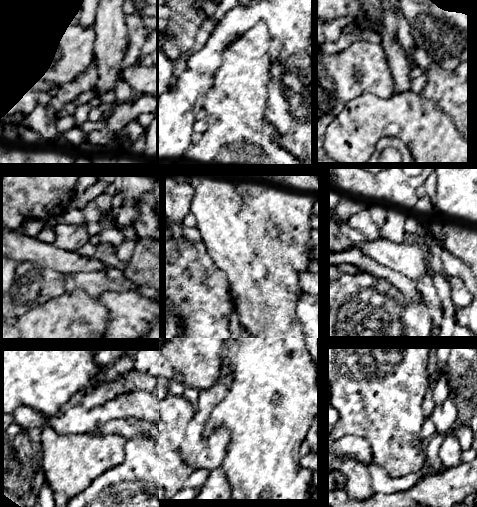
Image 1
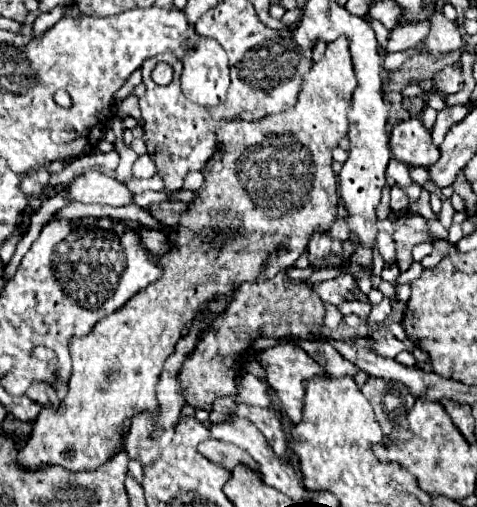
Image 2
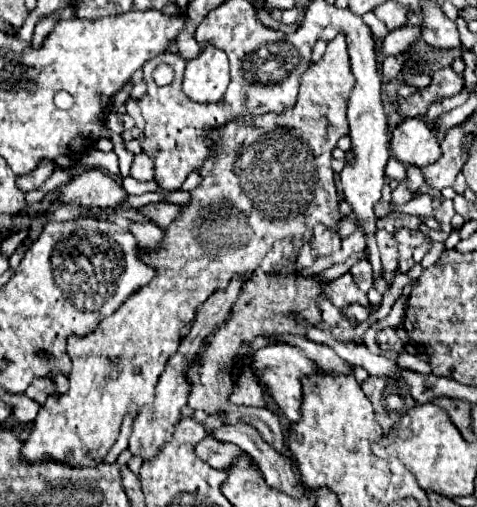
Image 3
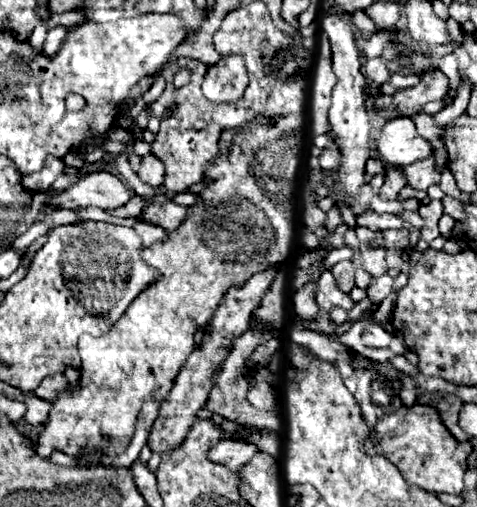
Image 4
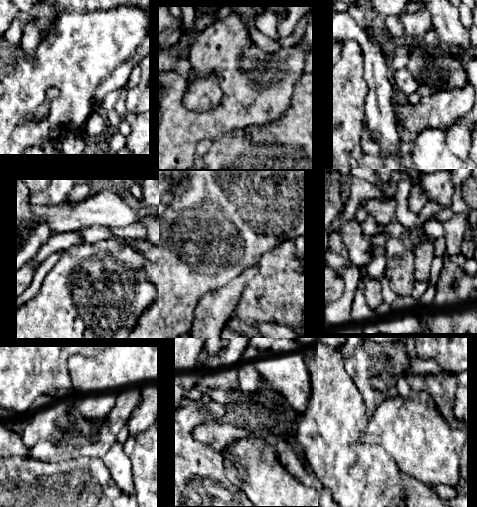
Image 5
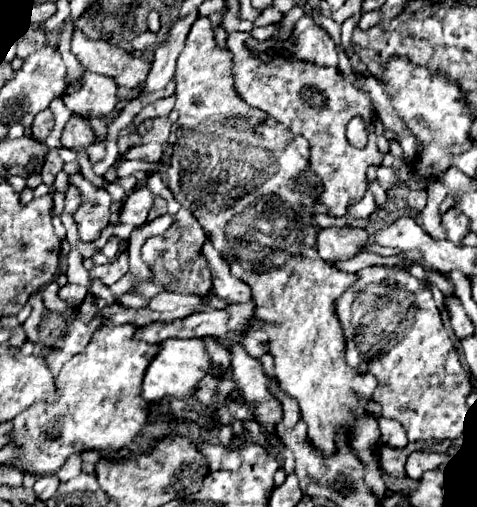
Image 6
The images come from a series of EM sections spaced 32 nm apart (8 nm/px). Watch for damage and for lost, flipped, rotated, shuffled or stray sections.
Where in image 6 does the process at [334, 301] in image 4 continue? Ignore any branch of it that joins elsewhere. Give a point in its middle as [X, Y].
[108, 273]

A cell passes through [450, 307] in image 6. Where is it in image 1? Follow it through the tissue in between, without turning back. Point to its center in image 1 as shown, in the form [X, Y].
[444, 415]

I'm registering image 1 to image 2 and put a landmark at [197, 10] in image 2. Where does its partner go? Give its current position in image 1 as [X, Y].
[397, 81]

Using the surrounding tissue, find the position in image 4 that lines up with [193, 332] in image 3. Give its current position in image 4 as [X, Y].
[206, 333]

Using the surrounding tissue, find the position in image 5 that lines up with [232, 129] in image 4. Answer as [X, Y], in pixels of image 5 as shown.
[209, 143]

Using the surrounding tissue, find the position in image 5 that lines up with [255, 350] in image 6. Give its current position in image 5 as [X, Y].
[214, 353]

